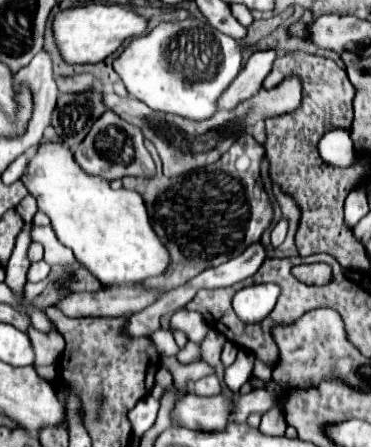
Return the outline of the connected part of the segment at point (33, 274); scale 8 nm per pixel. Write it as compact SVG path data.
M38 261L38 263L32 263L32 265L30 265L28 281L38 283L38 281L44 281L48 275L50 275L50 265L48 265L46 261Z

